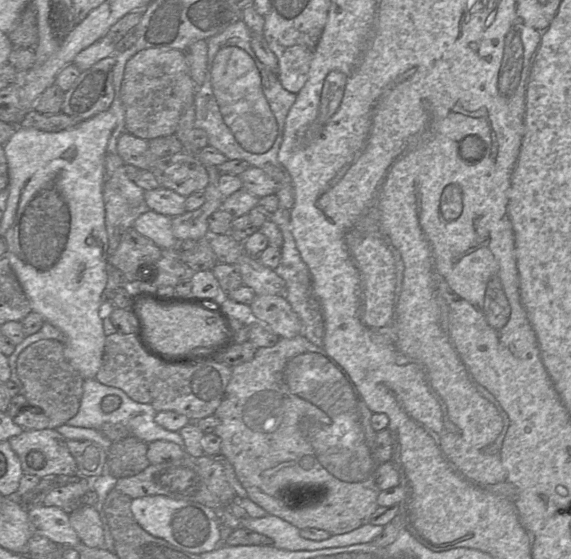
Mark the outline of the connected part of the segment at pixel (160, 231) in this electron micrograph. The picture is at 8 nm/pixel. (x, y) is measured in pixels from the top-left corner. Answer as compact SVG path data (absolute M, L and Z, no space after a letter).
M151 210L141 214L132 228L162 249L174 249L178 243L172 231L172 218Z

